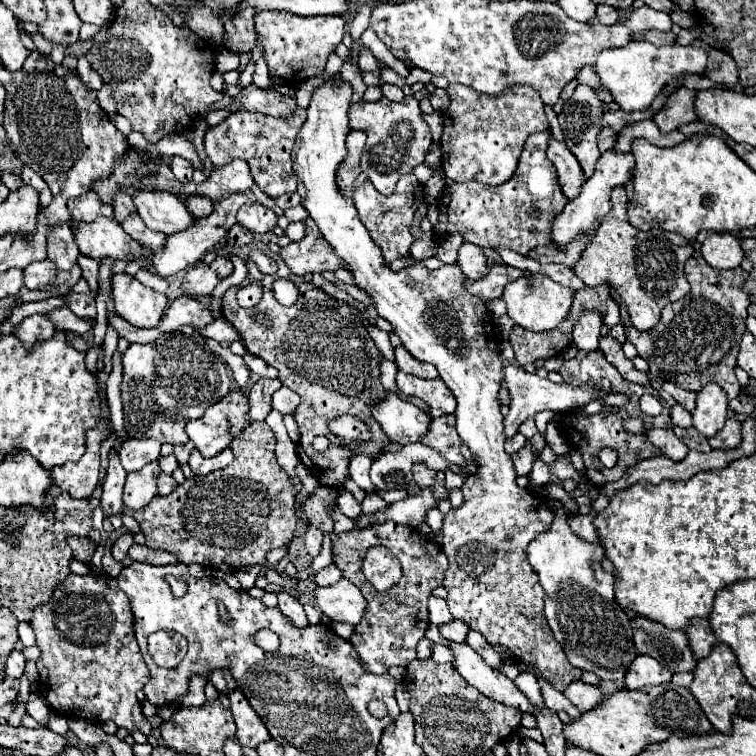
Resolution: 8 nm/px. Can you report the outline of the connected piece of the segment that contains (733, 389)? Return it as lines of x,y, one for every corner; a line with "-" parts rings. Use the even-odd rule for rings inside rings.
687,259
685,277
691,285
691,291
675,303
665,305
661,313
661,321
651,331
637,331
629,323
629,315
625,313
623,299
611,289
619,307
623,309
623,323
627,331
627,339
635,345
639,357
649,363
649,377
653,381
665,383
671,381
687,391
701,391
707,383
719,383
729,399
735,399
741,391
741,385
735,377
735,359
739,353
739,343
745,333
745,319
749,307
749,293
743,291
743,283
747,281
747,271
729,269
717,271
705,263
705,259

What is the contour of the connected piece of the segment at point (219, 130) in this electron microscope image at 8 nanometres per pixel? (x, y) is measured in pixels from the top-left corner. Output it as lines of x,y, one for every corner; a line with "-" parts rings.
297,109
293,111
293,115
287,117
267,117
253,111
229,115
205,133
207,157
215,167
221,167
231,159
241,157
249,163
251,175
265,195
281,197
283,193
293,193
297,191
297,177
291,167
291,149
295,145
295,137
301,125
305,123
305,115
305,109

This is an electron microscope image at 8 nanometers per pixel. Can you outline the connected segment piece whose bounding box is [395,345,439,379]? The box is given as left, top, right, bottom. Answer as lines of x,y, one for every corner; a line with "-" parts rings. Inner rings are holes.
403,345
395,349
395,361
397,361
397,367
405,373
411,373
411,375
417,375
423,379
437,379
439,377
439,371
435,367
429,367
429,363
417,361
413,355
409,355
409,351

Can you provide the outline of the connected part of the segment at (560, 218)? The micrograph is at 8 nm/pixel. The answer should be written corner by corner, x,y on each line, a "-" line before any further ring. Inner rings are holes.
609,149
609,151
605,151
599,157
599,161
595,165
593,177
587,179
581,185
581,191
579,191
577,199
571,199
565,205
565,209
561,211
561,215
557,215
557,219
553,221
553,235
551,235
551,239
553,239
553,243
559,249
565,249
579,233
587,233
591,227
599,227
601,225
603,217
611,209
611,201
609,201
611,189
617,187
617,185
625,185
633,177
633,167
635,167
635,159
633,159
631,153
621,155
615,149

